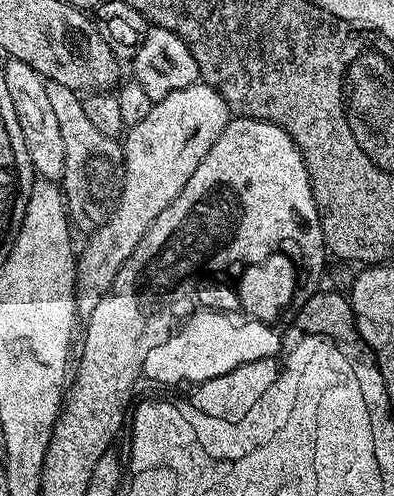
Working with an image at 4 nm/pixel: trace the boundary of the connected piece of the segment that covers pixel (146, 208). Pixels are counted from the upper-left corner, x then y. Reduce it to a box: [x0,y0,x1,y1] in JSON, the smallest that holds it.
[75,80,229,316]

